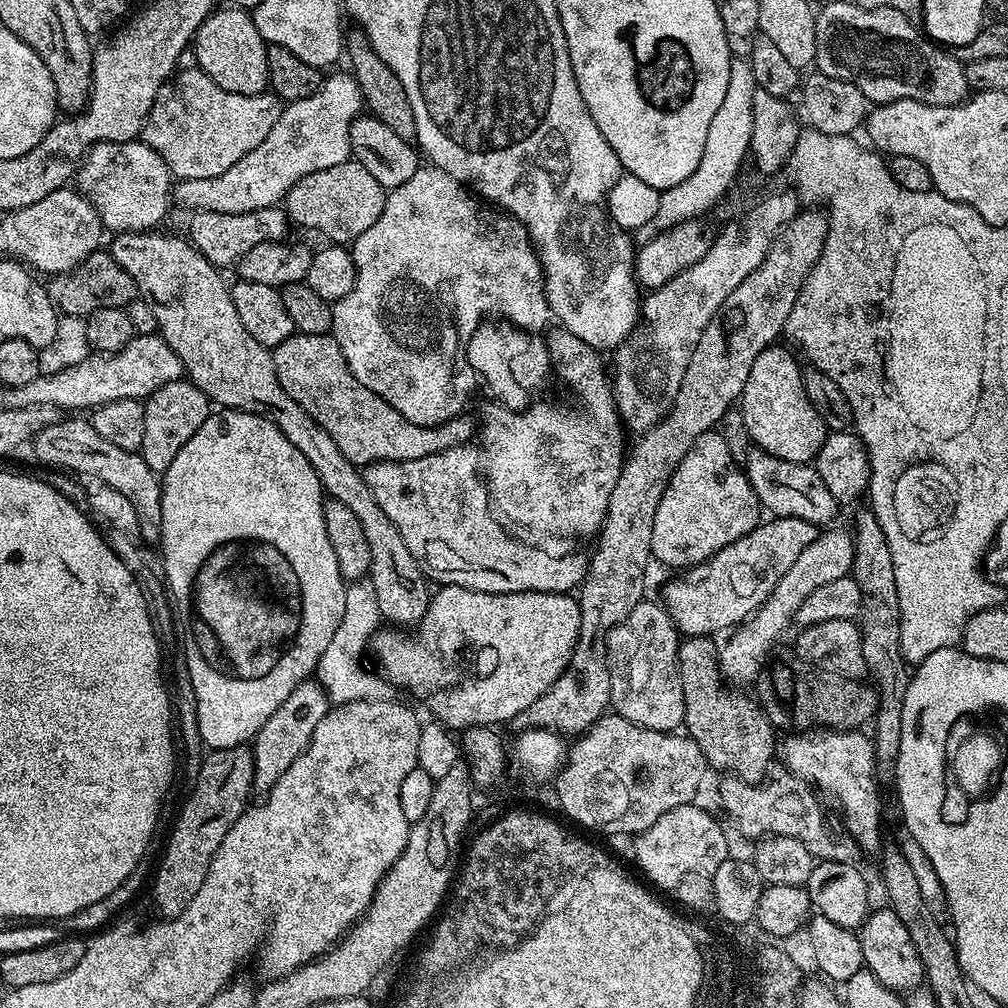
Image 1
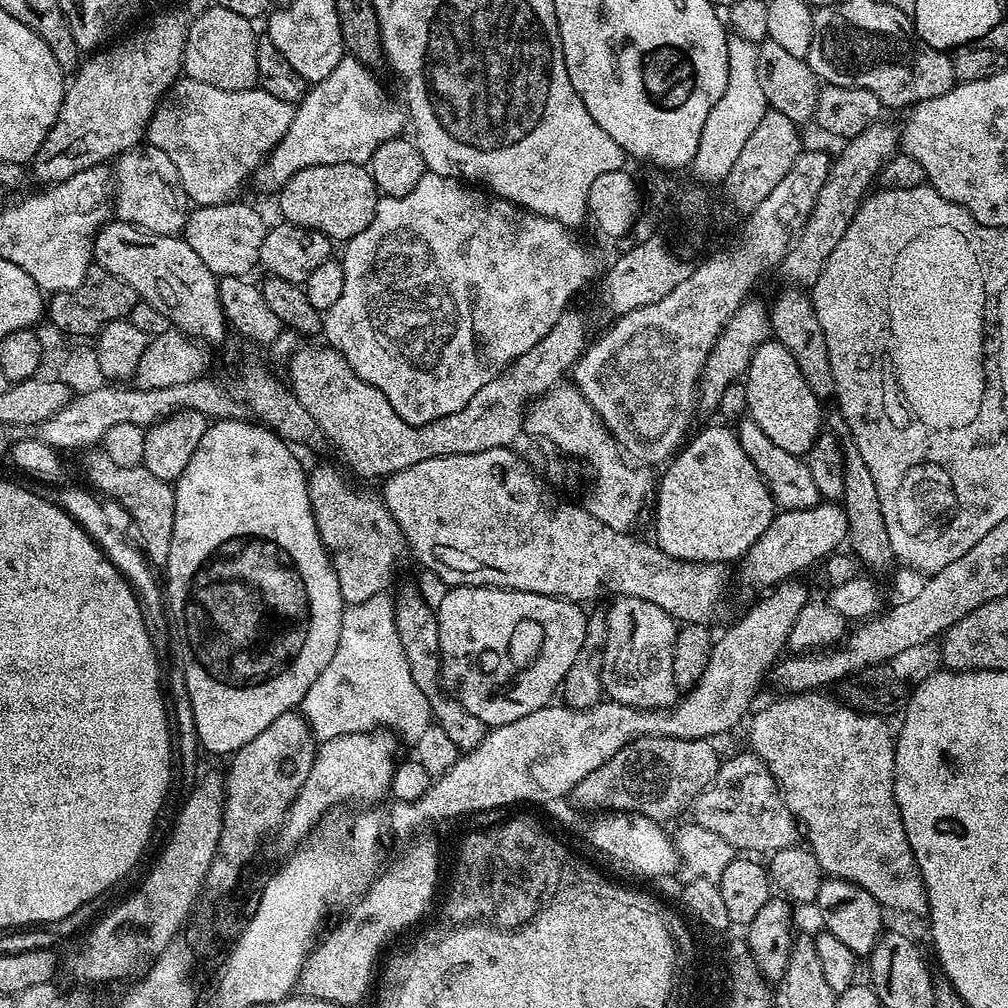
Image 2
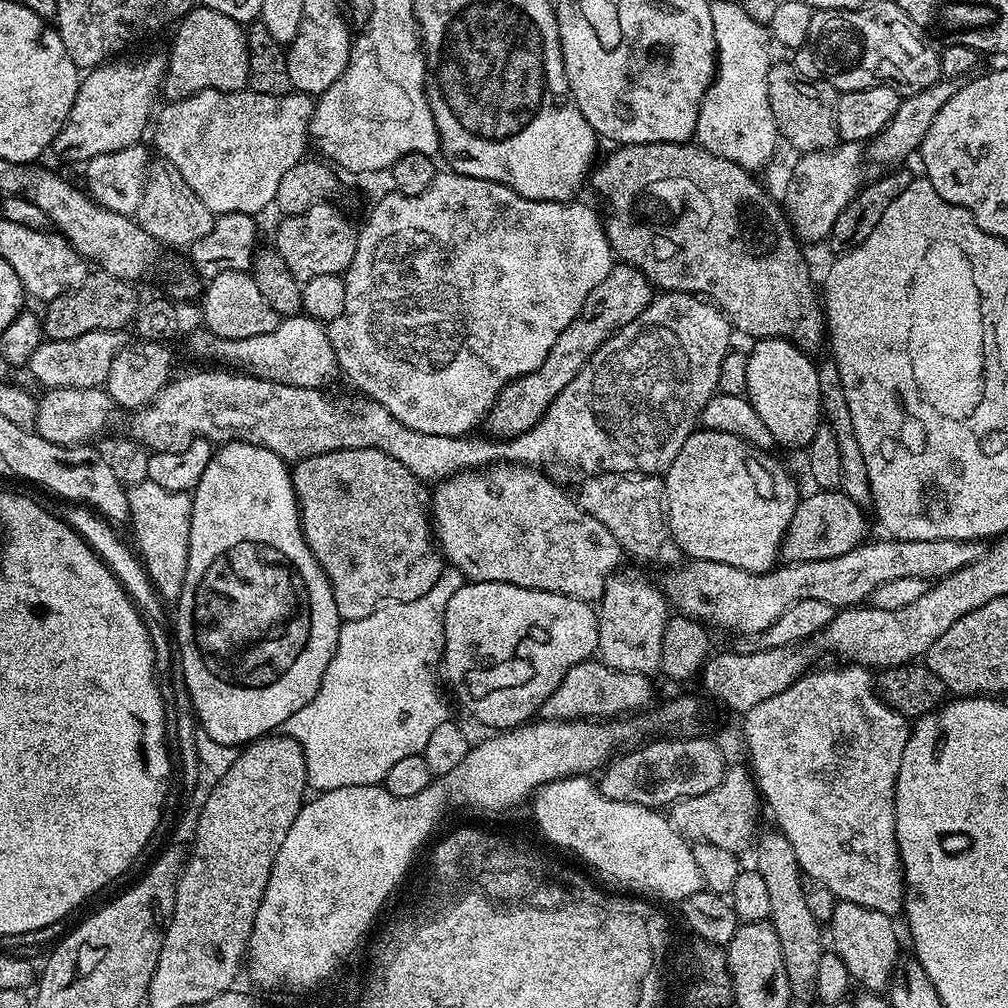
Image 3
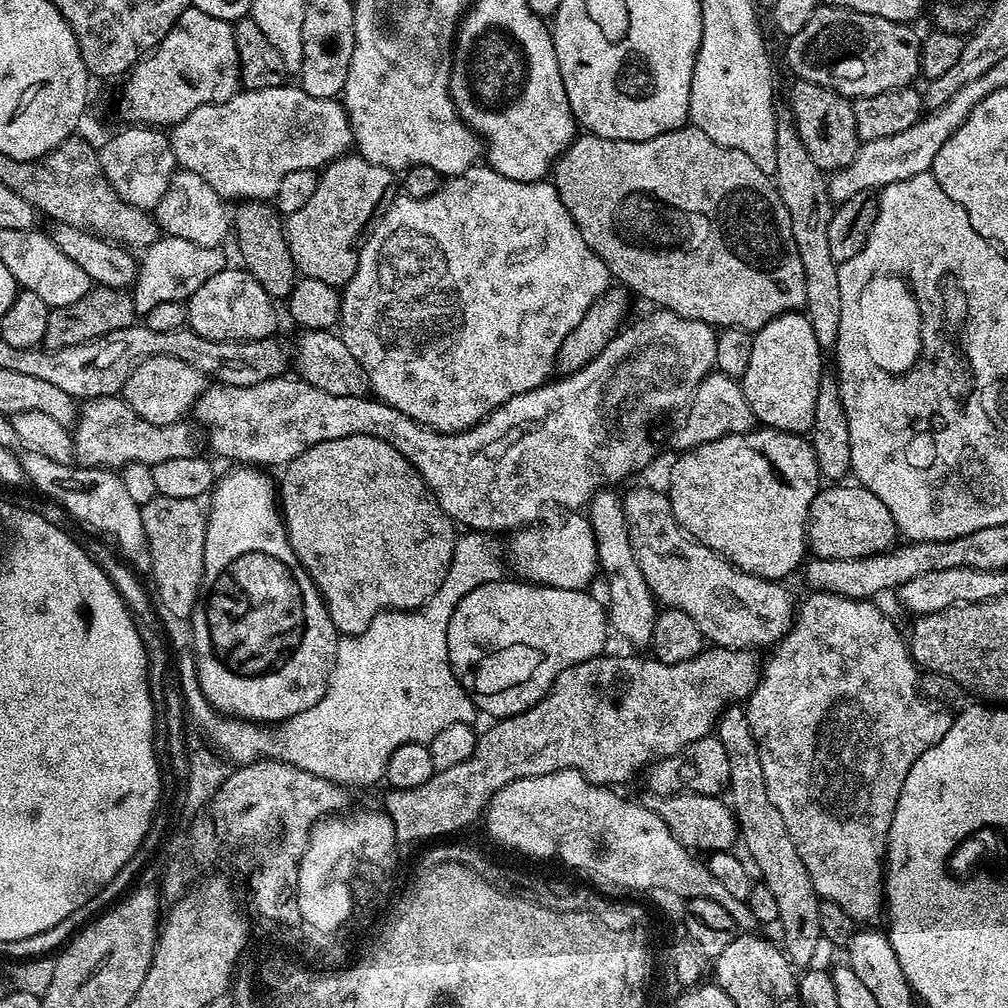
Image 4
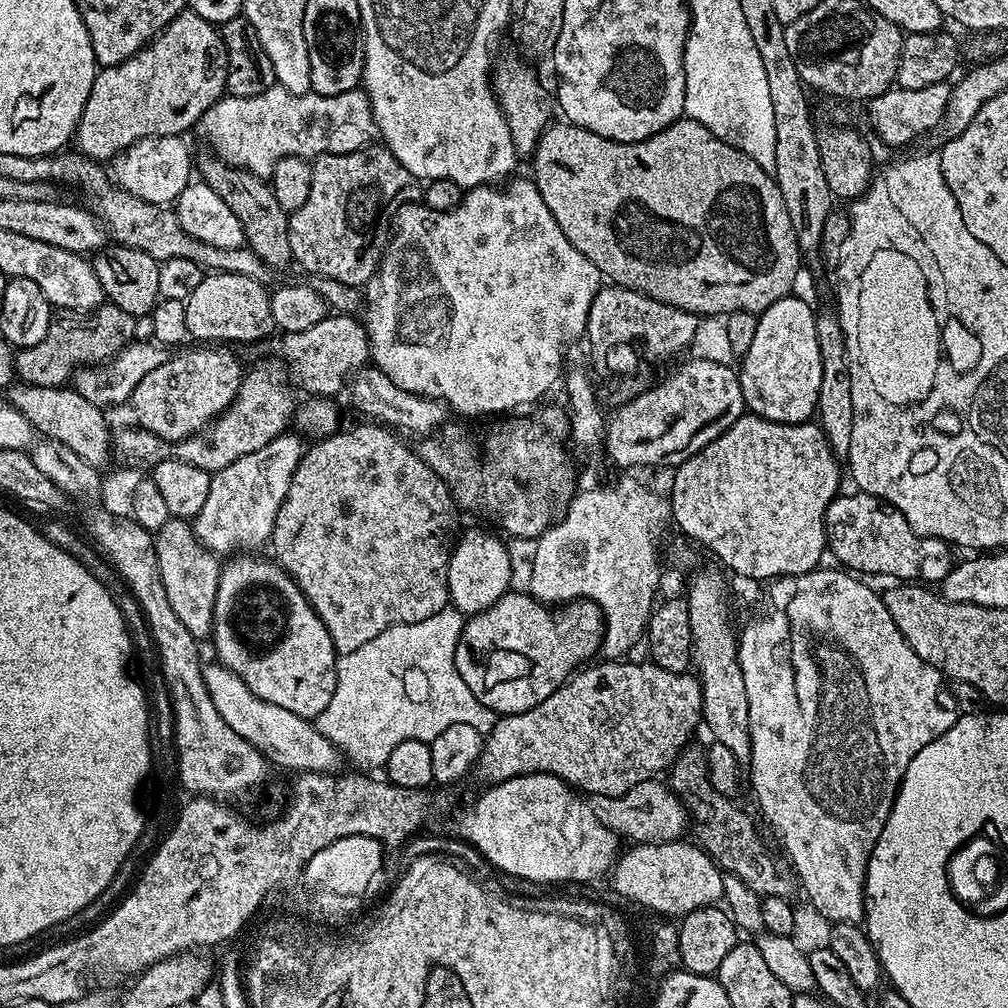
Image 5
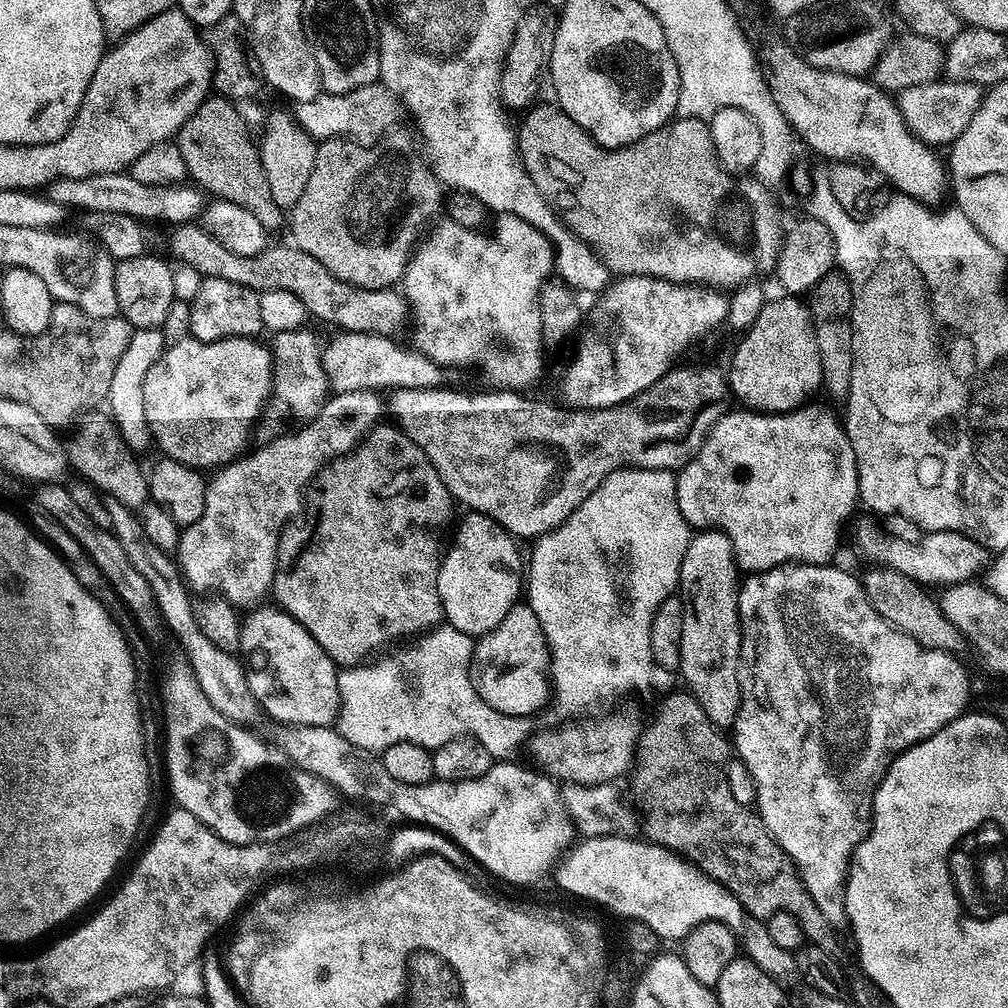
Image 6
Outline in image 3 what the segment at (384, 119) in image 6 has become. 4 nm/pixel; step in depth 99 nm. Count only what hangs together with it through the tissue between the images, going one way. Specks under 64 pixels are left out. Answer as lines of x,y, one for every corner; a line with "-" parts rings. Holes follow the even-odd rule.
202,90
165,105
154,120
157,153
180,171
186,186
216,216
231,212
252,216
271,205
286,170
305,159
308,144
310,148
308,124
314,100
303,92
271,96
251,90

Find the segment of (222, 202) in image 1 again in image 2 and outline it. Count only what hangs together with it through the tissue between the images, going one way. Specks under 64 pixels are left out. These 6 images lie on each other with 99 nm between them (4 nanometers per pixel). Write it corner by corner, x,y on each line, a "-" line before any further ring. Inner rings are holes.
345,55
344,59
330,70
322,82
311,85
306,95
295,105
296,113
290,122
290,130
282,134
278,146
268,155
267,160
256,169
254,180
260,183
264,192
275,193
298,170
306,170
310,166
322,166
323,164
363,164
367,165
372,159
374,150
382,146
382,142
397,139
400,132
406,128
406,112
403,107
388,101
384,88
380,85
378,77
372,73
373,69
354,57

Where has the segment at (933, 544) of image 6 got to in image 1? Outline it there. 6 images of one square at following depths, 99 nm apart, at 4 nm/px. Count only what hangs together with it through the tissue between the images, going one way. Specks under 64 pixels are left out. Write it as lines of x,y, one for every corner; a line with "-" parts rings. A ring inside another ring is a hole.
781,516
768,518
757,524
754,530
750,530
750,534
738,538
738,542
715,552
709,560
704,560
692,568
673,575
676,577
664,588
662,603
676,624
677,632
685,637
715,637
716,632
727,633
743,624
760,605
766,602
767,596
778,585
778,580
797,561
798,554
805,550
810,542
814,542
817,533
817,525
802,522
802,518
782,518

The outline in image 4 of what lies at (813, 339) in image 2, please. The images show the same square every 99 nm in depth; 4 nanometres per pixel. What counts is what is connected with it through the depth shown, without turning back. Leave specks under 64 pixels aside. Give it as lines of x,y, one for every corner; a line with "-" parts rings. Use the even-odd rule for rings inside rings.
695,126
675,128
666,134
658,134
654,138
646,138
645,140
615,140
614,138
602,138
601,136
594,136
591,134
577,135
572,143
568,145
567,150
564,151
564,153
557,158
555,164
552,165
550,169
550,183
558,190
562,202
566,206
570,218
574,218
574,222
578,226
578,230
586,242
586,246
590,246
590,250
594,250
594,254
598,254
598,258
602,258
602,262
606,262
609,273
611,273
615,279
617,276
617,278
621,280
617,281
619,281
629,293
635,294
635,292
637,292
642,299
649,300
652,306
655,306
657,309
673,312
687,320
701,320
702,322
715,326
717,329
744,328
748,332
755,334
759,332
762,326
766,326
766,322
770,322
774,318
778,318
787,312
795,312
804,307
804,303
806,302
806,278
802,274
802,258
798,258
798,246
794,246
794,230
790,226
790,214
786,210
786,206
778,194
775,179
773,179
772,176
762,174
762,170
758,170
758,166
755,162
752,161
747,154
742,154
742,150
730,150
730,146
718,146
714,142
714,138
710,138
710,134
706,134
700,128

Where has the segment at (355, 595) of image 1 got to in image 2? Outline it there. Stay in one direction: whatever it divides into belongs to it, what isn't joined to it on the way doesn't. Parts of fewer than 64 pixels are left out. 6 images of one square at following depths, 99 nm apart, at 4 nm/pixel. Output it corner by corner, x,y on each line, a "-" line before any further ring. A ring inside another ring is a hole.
379,592
374,598
366,598
366,602
345,607
338,650
334,650
334,658
330,658
326,670
318,674
314,686
306,690
302,705
302,714
317,741
338,738
342,734
387,730
398,733
401,741
412,742
433,723
432,707
426,694
422,694
414,678
410,678
410,662
406,662
394,626
395,613
394,600
388,592
-
404,715
408,715
412,728
399,732

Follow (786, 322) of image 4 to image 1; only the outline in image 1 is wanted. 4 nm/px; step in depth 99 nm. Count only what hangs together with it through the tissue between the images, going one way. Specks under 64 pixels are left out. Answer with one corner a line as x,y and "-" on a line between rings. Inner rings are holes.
773,346
758,354
750,369
750,378
746,378
738,410
744,415
748,439
755,447
766,450
779,460
812,464
824,441
826,429
822,418
818,418
818,410
814,410
810,398
806,398
801,361
796,361
780,347

